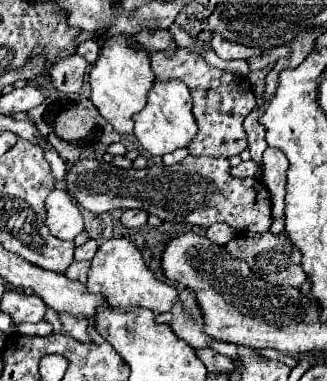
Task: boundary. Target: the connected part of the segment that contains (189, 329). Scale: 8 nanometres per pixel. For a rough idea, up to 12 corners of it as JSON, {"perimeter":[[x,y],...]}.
{"perimeter":[[182,289],[174,307],[158,315],[194,349],[208,349],[194,291]]}

